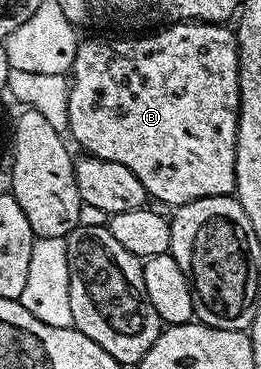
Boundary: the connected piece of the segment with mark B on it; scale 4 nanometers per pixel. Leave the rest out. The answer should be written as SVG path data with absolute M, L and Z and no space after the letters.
M179 22L157 30L145 33L142 39L82 38L78 42L69 85L68 134L86 156L127 165L143 181L146 196L154 195L161 203L180 205L203 197L233 195L239 117L239 57L234 28L223 23Z

